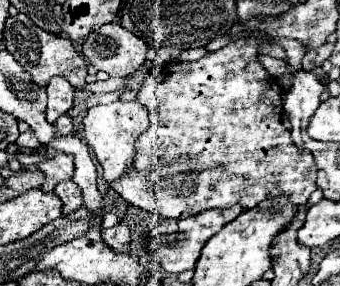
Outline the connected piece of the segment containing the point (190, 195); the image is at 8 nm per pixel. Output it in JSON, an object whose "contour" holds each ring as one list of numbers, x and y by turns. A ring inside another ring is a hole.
{"contour":[[240,37,240,39,228,43,226,47,222,47,220,51,208,53,200,61,194,61,194,63,176,61,176,63,152,67,150,73,146,75,144,85,136,93,136,101,142,103,150,111,150,127,148,127,146,133,142,133,136,139,136,157,134,157,132,169,122,179,114,181,110,187,120,197,124,197,128,203,132,203,134,207,140,207,140,209,146,209,150,213,156,213,156,215,162,215,162,217,170,217,170,219,186,219,188,215,196,215,196,213,200,213,204,209,214,209,214,207,226,209,226,207,230,207,234,203,240,203,244,209,250,209,250,207,256,207,262,199,276,197,276,195,290,195,290,197,294,197,296,205,306,205,310,193,316,189,316,171,318,169,316,169,316,163,314,163,312,155,308,151,296,147,292,143,292,139,290,139,290,131,282,125,282,113,284,113,284,109,282,109,282,95,284,95,284,89,278,85,278,79,272,77,260,65,260,61,256,59,258,53,260,53,258,51,258,39,254,39,254,37]]}

